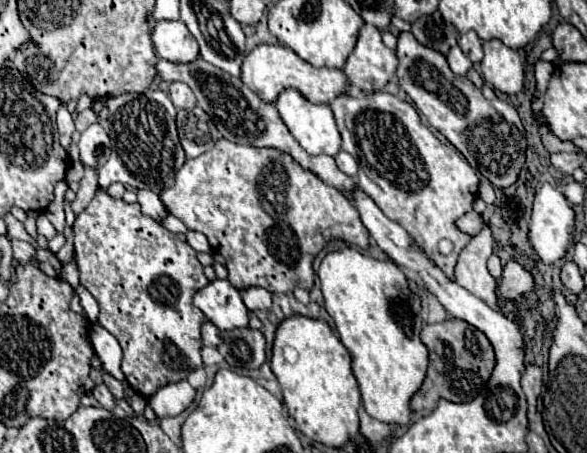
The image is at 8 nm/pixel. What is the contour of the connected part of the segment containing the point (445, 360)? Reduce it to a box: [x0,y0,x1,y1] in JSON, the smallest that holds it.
[411,320,495,412]

